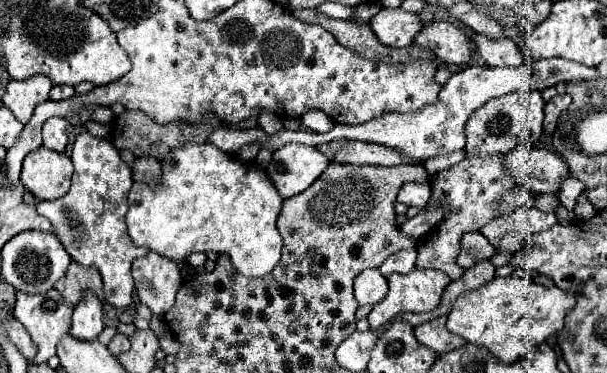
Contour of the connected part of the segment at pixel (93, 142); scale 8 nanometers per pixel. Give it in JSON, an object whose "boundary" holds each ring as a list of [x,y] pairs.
{"boundary":[[[83,131],[83,133],[77,135],[75,145],[73,145],[73,153],[71,153],[71,161],[73,161],[73,165],[75,165],[75,173],[73,173],[73,181],[71,181],[71,189],[69,189],[69,193],[63,195],[61,199],[39,201],[39,203],[37,203],[37,211],[39,211],[39,215],[43,215],[43,217],[47,217],[47,219],[51,221],[51,225],[53,225],[53,233],[59,237],[59,241],[63,243],[63,247],[67,249],[67,253],[69,253],[79,265],[83,265],[83,267],[93,267],[93,265],[95,265],[95,267],[99,269],[99,273],[101,273],[101,277],[103,277],[103,285],[105,285],[105,299],[107,299],[113,307],[129,307],[129,305],[133,303],[133,291],[135,291],[135,283],[133,283],[133,277],[131,277],[131,263],[133,263],[137,257],[143,257],[145,253],[149,253],[149,251],[145,251],[145,247],[137,247],[137,245],[131,241],[131,237],[127,235],[125,213],[127,213],[127,193],[129,193],[131,185],[133,185],[131,169],[129,169],[127,163],[123,163],[121,155],[119,155],[119,149],[113,145],[113,141],[109,141],[109,139],[99,139],[99,137],[91,135],[89,131]]]}

